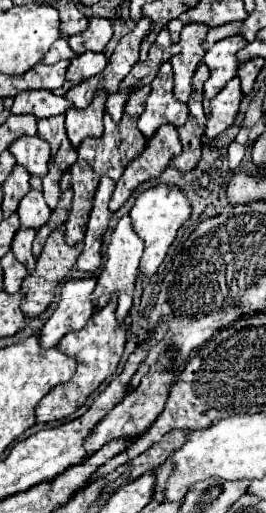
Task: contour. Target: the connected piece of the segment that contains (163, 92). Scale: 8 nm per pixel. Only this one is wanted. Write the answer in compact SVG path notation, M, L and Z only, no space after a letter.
M166 61L158 75L152 81L152 93L148 95L146 109L138 117L138 129L146 135L152 137L158 125L172 123L172 125L184 125L188 119L188 107L186 103L178 101L172 93L174 87L174 77L172 77L172 65Z

